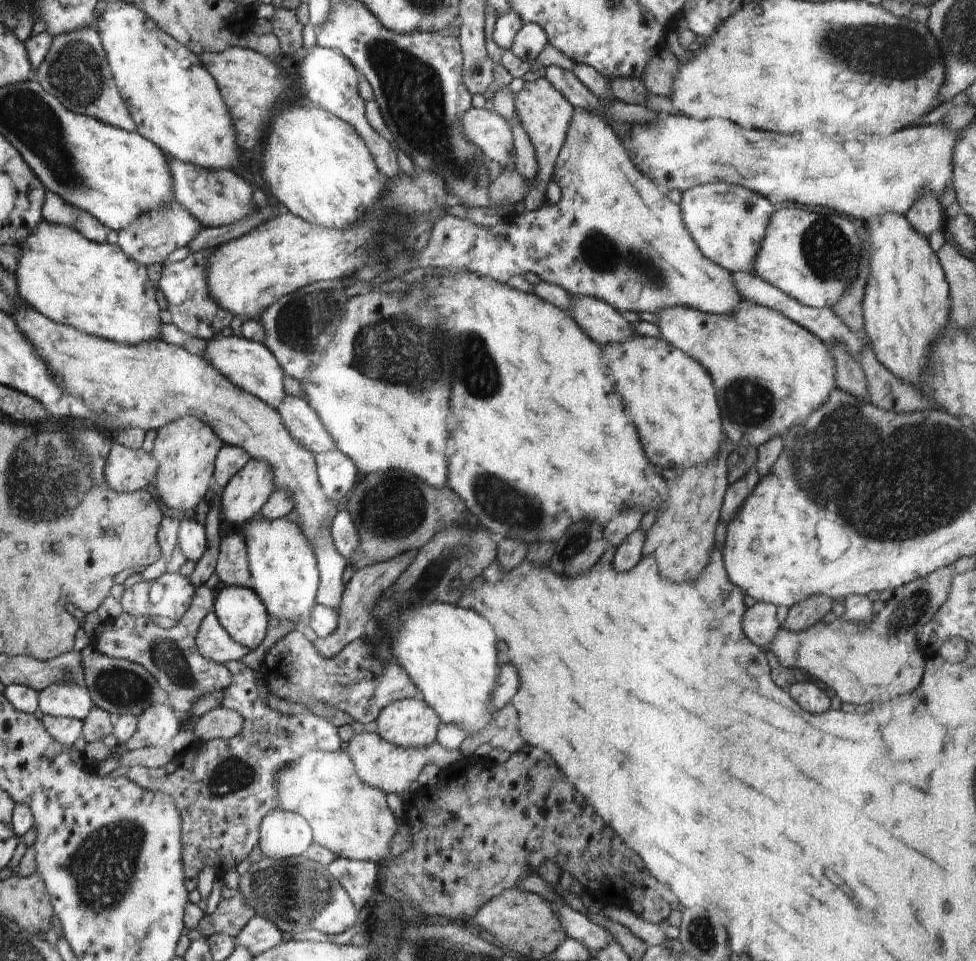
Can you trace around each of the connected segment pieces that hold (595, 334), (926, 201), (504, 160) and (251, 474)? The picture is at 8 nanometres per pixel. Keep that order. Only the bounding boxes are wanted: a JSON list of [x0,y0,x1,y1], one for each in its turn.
[[571,295,635,344],[904,191,943,238],[459,107,516,168],[221,459,275,524]]

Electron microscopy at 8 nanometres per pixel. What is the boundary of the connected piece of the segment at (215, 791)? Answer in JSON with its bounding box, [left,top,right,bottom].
[124,661,343,894]

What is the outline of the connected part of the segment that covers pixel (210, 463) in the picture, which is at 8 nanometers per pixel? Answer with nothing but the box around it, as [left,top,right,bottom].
[150,415,224,512]

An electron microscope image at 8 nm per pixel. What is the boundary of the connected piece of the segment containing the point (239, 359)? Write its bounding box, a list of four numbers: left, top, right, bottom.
[202,334,289,409]

